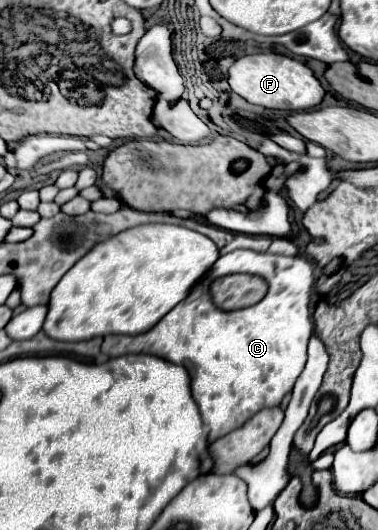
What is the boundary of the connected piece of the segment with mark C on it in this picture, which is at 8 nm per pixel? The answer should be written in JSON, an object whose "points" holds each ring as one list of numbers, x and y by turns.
{"points":[[238,249,220,255,208,273,260,275,270,287,260,303,238,311,218,309,208,293,194,301,182,301,146,333,106,335,102,353,106,357,150,353,182,365,192,379,192,395,208,427,208,439,216,441,244,425,260,409,278,405,302,373,306,345,314,333,308,311,314,267,300,255,286,257]]}

